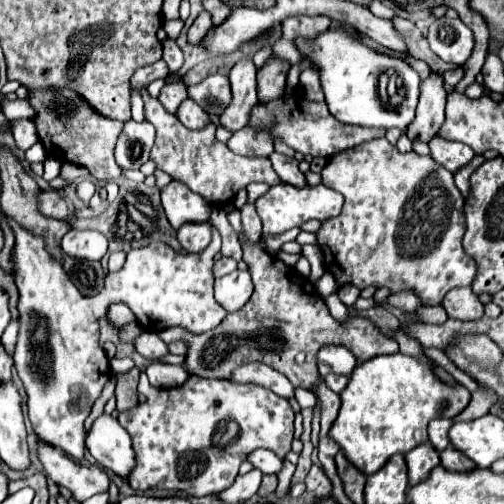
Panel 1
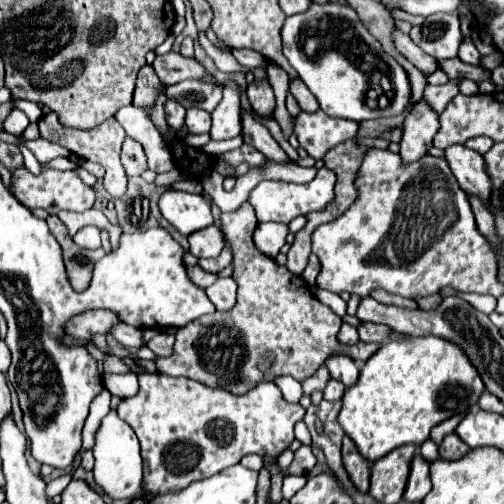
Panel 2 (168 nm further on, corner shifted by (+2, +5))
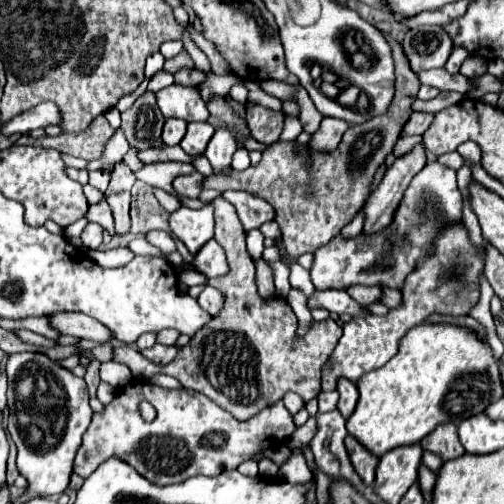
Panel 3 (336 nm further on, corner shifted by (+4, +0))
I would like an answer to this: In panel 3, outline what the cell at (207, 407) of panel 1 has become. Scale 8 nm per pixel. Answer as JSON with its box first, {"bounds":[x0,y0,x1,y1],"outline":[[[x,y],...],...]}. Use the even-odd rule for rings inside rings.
{"bounds":[73,381,293,485],"outline":[[[129,381],[101,413],[93,413],[91,425],[77,451],[73,473],[85,479],[103,461],[119,457],[155,485],[181,483],[195,475],[215,477],[227,469],[237,469],[263,449],[285,443],[293,431],[293,417],[281,401],[263,409],[249,421],[237,421],[203,393],[191,389],[163,389],[149,381]],[[141,401],[149,401],[157,411],[151,423],[139,413]]]}

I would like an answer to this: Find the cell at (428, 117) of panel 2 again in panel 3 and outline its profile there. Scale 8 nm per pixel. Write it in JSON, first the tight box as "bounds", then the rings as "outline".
{"bounds":[363,145,425,235],"outline":[[[417,145],[411,153],[407,153],[407,157],[395,159],[395,163],[387,169],[383,181],[377,185],[377,189],[371,193],[371,197],[367,199],[363,207],[365,211],[363,233],[365,235],[381,233],[383,229],[387,229],[387,225],[391,225],[405,189],[423,167],[425,167],[423,145]]]}

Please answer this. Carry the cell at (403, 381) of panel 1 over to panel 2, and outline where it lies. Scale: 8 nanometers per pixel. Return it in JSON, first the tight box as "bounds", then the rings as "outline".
{"bounds":[337,336,485,462],"outline":[[[409,336],[407,340],[385,342],[365,362],[365,366],[359,372],[357,382],[353,386],[349,386],[341,398],[343,406],[337,416],[337,422],[343,428],[343,432],[355,442],[359,454],[365,460],[375,462],[375,460],[383,458],[387,452],[395,450],[397,446],[403,446],[403,444],[421,446],[429,438],[429,432],[435,424],[451,418],[455,414],[455,408],[457,408],[457,414],[473,408],[483,390],[485,390],[485,386],[483,386],[477,370],[473,368],[473,364],[465,356],[465,352],[461,352],[461,348],[457,348],[455,344],[451,344],[447,340],[435,338],[435,336],[433,338],[431,336],[427,336],[427,338]]]}

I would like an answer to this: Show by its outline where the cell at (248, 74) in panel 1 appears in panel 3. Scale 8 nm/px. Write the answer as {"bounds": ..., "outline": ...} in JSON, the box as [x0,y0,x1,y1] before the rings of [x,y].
{"bounds":[205,129,237,175],"outline":[[[217,129],[205,149],[205,157],[213,167],[213,175],[219,175],[231,167],[231,155],[235,153],[235,149],[237,149],[237,143],[233,135],[225,129]]]}

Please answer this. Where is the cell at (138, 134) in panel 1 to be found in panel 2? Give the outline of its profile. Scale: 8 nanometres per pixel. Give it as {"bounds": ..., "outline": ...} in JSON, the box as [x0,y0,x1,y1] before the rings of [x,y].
{"bounds":[121,136,147,176],"outline":[[[129,136],[125,138],[123,148],[121,148],[121,162],[125,166],[127,176],[139,176],[143,170],[147,170],[147,160],[145,160],[143,146]]]}

